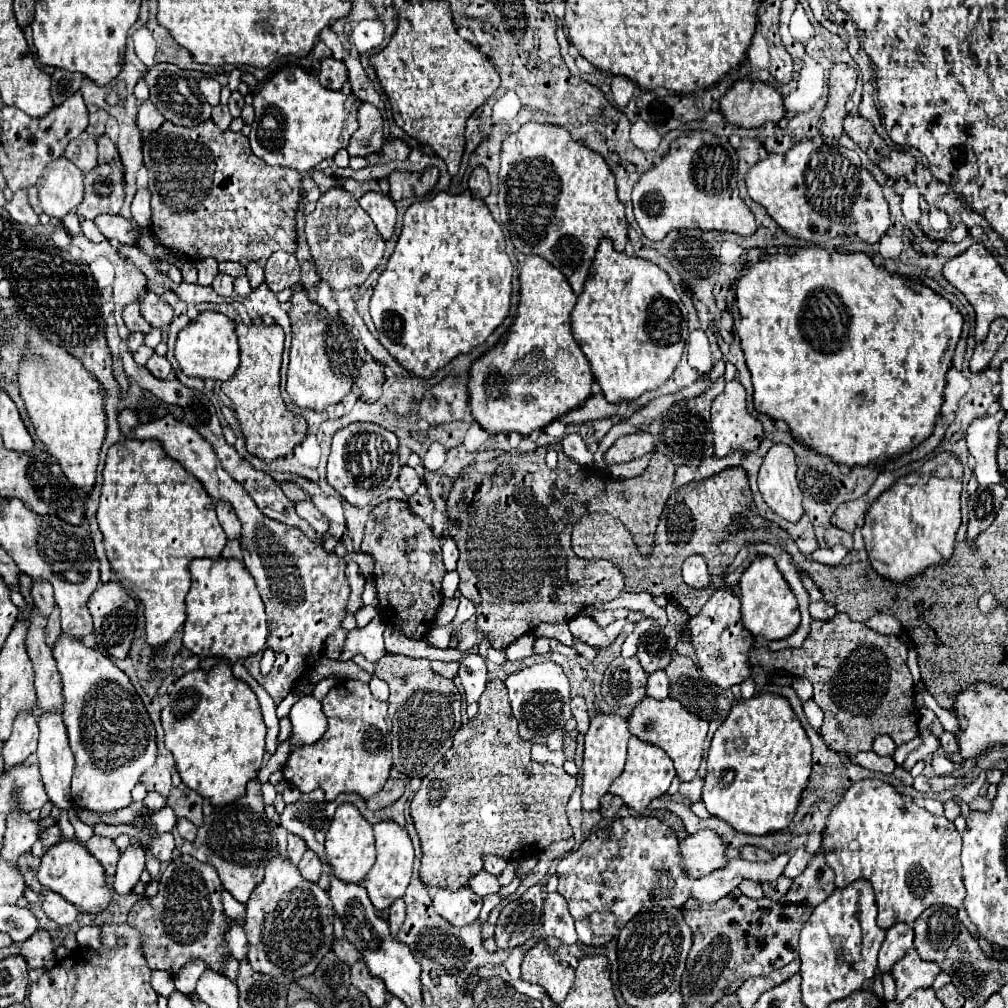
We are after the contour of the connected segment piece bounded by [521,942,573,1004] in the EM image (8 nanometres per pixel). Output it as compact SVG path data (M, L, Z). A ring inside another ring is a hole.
M539 942L525 954L521 978L525 982L543 986L549 998L555 1004L561 1004L573 986L573 968L555 962L553 954L547 952L547 946Z

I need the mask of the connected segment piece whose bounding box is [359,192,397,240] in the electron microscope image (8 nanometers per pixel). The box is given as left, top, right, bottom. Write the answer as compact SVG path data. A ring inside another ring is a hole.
M367 192L363 194L363 198L359 200L359 206L371 216L373 224L377 226L379 234L383 240L389 240L393 236L393 228L395 228L395 204L389 196L377 194L377 192Z

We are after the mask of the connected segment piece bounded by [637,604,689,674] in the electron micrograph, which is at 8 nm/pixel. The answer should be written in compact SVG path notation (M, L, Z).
M677 604L667 606L667 616L669 626L647 632L639 642L637 658L647 674L665 670L669 666L671 654L675 652L675 646L679 642L679 624L685 624L689 620L687 612L681 610Z

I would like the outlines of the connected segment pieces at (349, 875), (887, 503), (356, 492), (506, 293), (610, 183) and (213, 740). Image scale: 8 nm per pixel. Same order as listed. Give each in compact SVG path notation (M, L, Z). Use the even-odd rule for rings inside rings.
M341 804L331 820L327 838L325 838L325 856L335 876L347 884L357 884L365 878L375 862L375 844L373 844L373 826L361 816L353 804Z
M941 452L927 460L919 472L899 478L867 510L862 536L869 560L877 572L889 580L903 582L921 574L925 568L949 560L955 546L955 534L961 524L959 494L963 466L957 456ZM941 464L951 468L951 478L937 478L933 470Z
M355 422L341 428L333 436L331 454L327 462L327 482L333 486L351 506L363 508L371 500L379 498L391 488L399 474L397 436L373 422Z
M439 192L431 200L415 202L405 214L397 248L373 288L371 318L379 342L405 370L425 380L431 378L455 356L483 344L507 318L513 290L511 274L513 266L505 252L505 236L483 200L473 198L469 192Z
M527 122L519 132L505 138L501 148L499 208L501 224L507 228L515 248L521 254L537 254L559 268L563 276L567 276L577 296L583 292L583 284L589 276L589 268L601 238L609 238L619 252L627 244L629 224L625 218L625 206L617 198L615 176L601 156L585 148L585 144L573 142L569 132L561 126Z
M219 662L213 670L193 670L183 674L171 692L169 706L161 712L165 730L165 746L175 758L181 780L199 796L209 798L213 806L227 806L245 794L249 780L257 778L265 756L265 722L255 692L231 674L229 664Z

